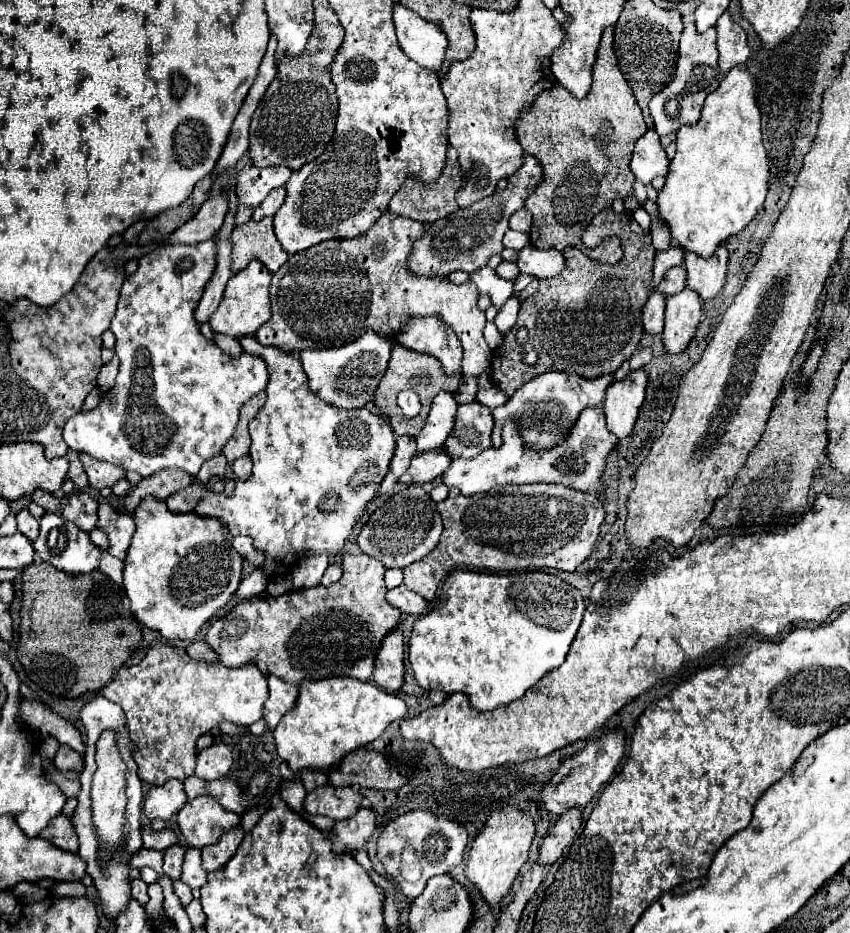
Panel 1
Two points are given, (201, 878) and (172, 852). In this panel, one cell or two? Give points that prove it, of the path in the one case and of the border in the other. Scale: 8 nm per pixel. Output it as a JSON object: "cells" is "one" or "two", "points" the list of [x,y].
{"cells":"two","points":[[180,879],[182,874],[183,862],[186,854],[186,847]]}

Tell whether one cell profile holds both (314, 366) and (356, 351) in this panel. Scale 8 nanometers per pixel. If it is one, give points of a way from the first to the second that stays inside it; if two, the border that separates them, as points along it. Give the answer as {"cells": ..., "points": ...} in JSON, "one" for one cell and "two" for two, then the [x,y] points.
{"cells":"one","points":[[335,360]]}

